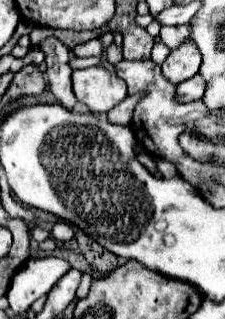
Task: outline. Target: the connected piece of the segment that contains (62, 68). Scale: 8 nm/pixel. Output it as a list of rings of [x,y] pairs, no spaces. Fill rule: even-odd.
[[[56,36],[42,40],[40,50],[46,54],[44,66],[46,66],[46,76],[48,76],[52,94],[62,106],[72,110],[76,104],[76,98],[72,92],[72,80],[70,80],[70,74],[72,74],[72,68],[68,64],[70,50],[64,48],[64,44],[56,40]]]

